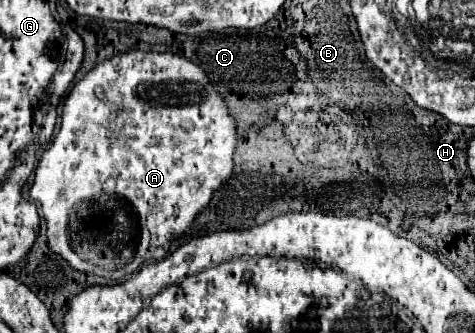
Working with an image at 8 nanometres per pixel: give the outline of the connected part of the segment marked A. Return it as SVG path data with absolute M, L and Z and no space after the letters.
M133 49L97 63L89 71L89 75L85 75L79 83L73 85L71 93L67 95L63 105L61 131L51 141L51 147L45 149L41 159L37 161L35 179L29 189L31 201L41 203L41 211L47 227L47 247L59 257L63 257L75 271L93 273L113 281L123 281L125 277L137 273L147 261L161 261L167 255L171 241L179 239L193 225L193 221L209 205L213 191L217 191L231 177L235 147L237 147L237 123L229 115L227 101L211 83L207 73L193 61L179 57L175 53L155 53L155 51L145 53L141 49Z

